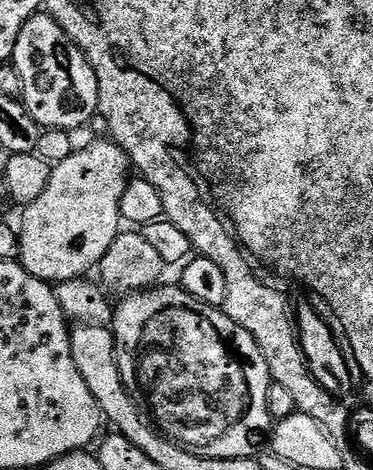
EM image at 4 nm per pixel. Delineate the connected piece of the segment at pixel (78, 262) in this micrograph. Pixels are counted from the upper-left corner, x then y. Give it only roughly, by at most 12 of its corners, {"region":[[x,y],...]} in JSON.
{"region":[[108,138],[23,209],[34,278],[87,277],[122,231],[130,161]]}

